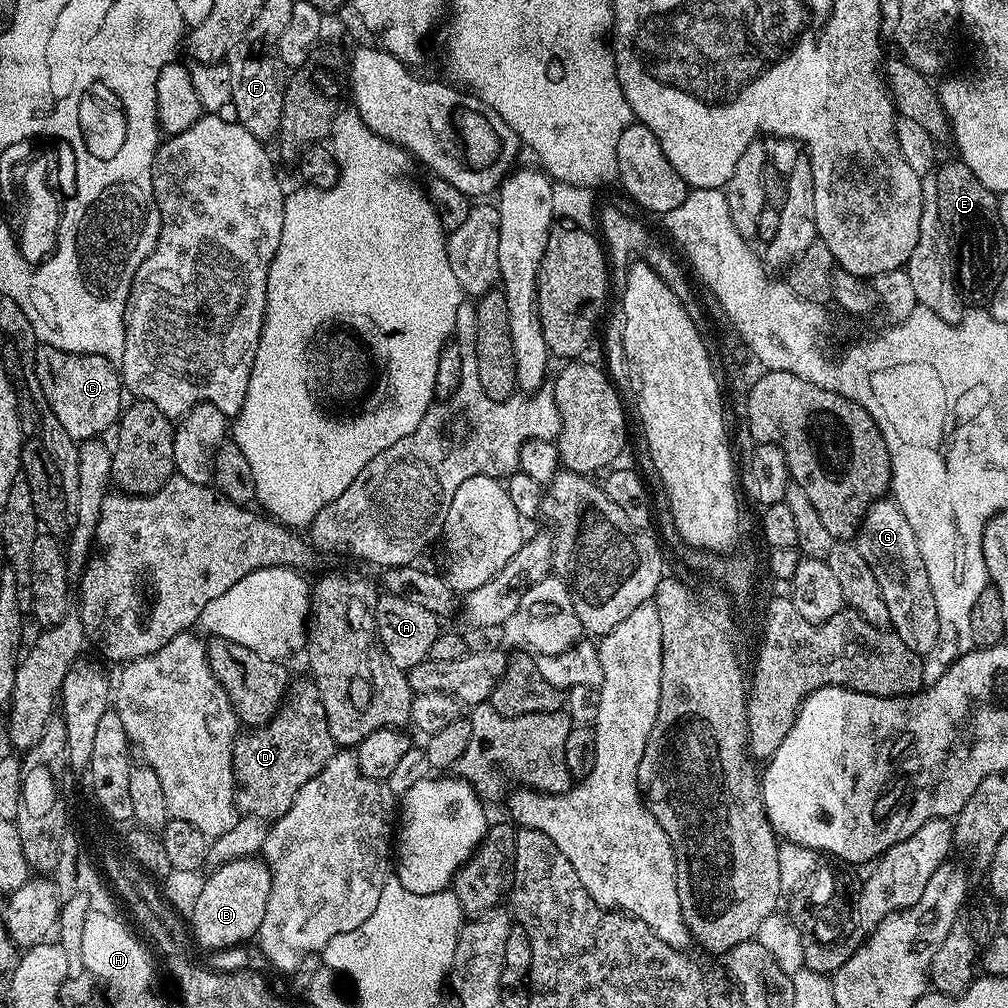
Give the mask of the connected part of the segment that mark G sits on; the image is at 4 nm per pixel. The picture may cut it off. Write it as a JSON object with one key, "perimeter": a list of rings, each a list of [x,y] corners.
{"perimeter":[[[881,498],[873,502],[854,543],[870,570],[874,570],[874,578],[878,578],[878,590],[882,590],[886,602],[891,631],[902,638],[910,650],[921,654],[932,652],[940,637],[934,590],[930,590],[930,574],[926,574],[926,562],[922,562],[922,554],[918,554],[914,530],[910,530],[910,522],[906,522],[906,514],[902,514],[895,500]]]}

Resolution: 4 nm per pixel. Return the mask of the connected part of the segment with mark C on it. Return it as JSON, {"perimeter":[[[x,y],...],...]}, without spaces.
{"perimeter":[[[47,346],[37,347],[34,363],[36,380],[40,383],[39,395],[47,411],[52,412],[54,418],[58,418],[62,430],[66,430],[66,434],[70,434],[74,441],[83,442],[103,437],[103,432],[108,427],[111,429],[120,419],[126,396],[122,391],[117,365],[113,361],[111,364],[108,360],[111,359],[104,354],[67,352]]]}

